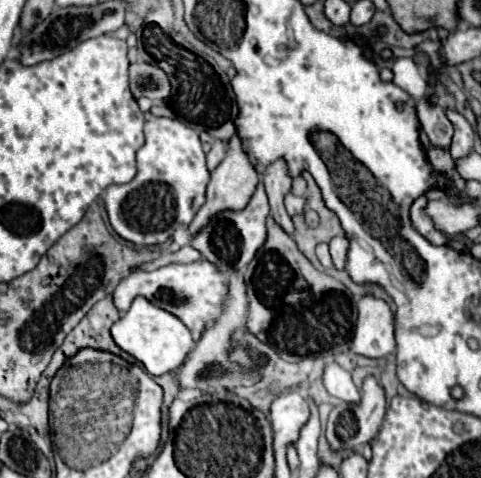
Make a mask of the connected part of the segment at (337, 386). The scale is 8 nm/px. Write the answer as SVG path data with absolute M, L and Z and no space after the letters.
M330 363L324 367L322 373L322 383L326 387L326 391L334 397L338 397L340 401L360 401L360 391L358 387L352 383L352 377L346 369L342 369L338 363Z

